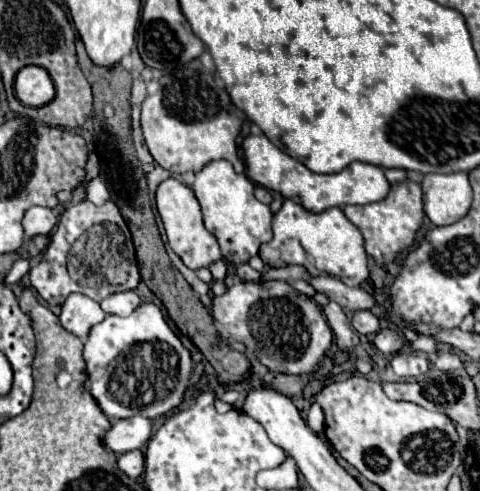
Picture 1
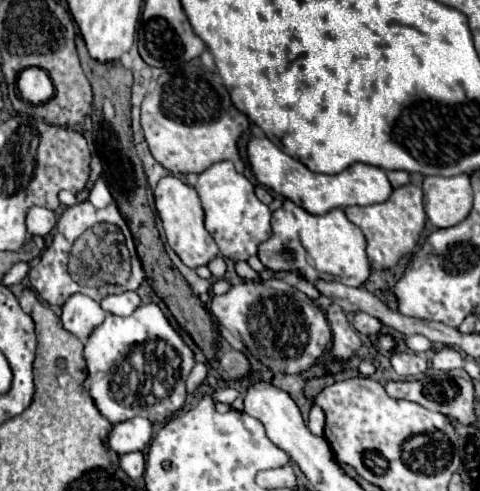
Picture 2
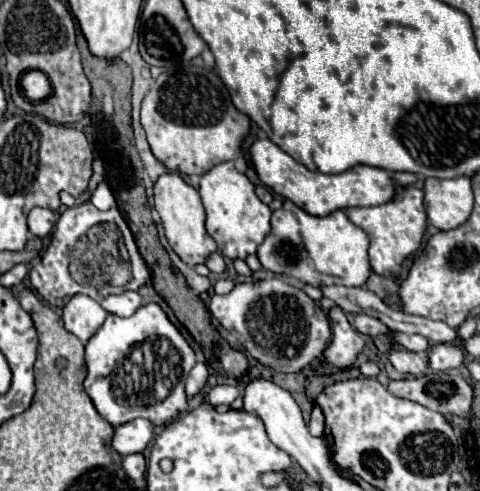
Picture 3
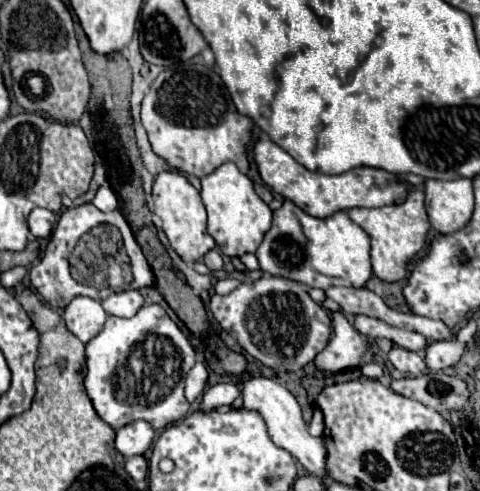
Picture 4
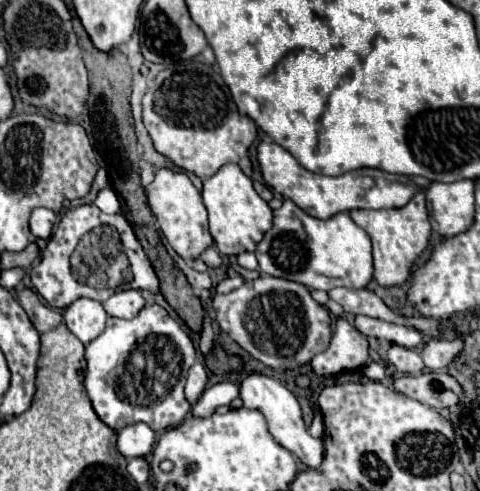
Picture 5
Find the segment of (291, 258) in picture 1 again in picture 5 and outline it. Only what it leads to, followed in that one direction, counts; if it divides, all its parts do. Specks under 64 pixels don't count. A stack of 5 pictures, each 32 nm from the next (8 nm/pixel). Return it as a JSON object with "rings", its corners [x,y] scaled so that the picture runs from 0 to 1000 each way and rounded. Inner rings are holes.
{"rings":[[[608,407],[571,428],[571,460],[546,485],[529,509],[542,554],[625,574],[646,591],[683,595],[700,585],[763,587],[775,570],[775,497],[767,477],[742,460],[729,436],[708,432],[683,448],[663,448],[625,428]]]}

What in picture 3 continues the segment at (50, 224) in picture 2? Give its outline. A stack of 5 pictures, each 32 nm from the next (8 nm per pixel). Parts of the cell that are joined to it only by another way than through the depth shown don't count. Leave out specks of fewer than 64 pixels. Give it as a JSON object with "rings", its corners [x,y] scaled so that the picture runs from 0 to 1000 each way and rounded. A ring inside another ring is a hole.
{"rings":[[[67,424],[58,436],[58,464],[71,481],[100,481],[117,456],[117,436],[100,424]]]}

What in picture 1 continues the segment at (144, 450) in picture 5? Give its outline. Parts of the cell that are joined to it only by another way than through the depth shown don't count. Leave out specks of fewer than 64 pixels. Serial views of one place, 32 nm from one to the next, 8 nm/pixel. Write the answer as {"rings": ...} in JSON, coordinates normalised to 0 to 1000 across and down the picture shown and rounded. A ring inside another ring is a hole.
{"rings":[[[275,847],[263,855],[233,859],[233,872],[221,884],[221,908],[242,925],[292,916],[308,904],[317,888],[317,859],[300,847]]]}

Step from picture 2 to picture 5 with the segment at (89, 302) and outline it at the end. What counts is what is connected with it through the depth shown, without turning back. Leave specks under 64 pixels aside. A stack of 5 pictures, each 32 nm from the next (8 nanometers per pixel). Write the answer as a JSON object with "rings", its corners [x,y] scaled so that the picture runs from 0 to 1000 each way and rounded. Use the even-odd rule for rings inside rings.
{"rings":[[[167,607],[138,627],[133,652],[146,676],[179,705],[200,684],[208,684],[208,676],[217,676],[225,640],[208,615],[196,615],[188,607]]]}

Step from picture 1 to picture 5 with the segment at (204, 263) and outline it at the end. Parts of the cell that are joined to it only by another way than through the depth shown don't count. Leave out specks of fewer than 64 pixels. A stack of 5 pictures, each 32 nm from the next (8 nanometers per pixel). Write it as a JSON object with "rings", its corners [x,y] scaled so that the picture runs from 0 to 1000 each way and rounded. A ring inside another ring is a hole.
{"rings":[[[329,342],[321,350],[321,367],[308,375],[308,411],[321,432],[321,440],[333,452],[333,468],[342,473],[350,497],[388,530],[400,534],[442,501],[442,481],[433,473],[433,440],[429,440],[429,420],[421,411],[417,391],[408,379],[396,371],[396,363],[358,342]]]}

